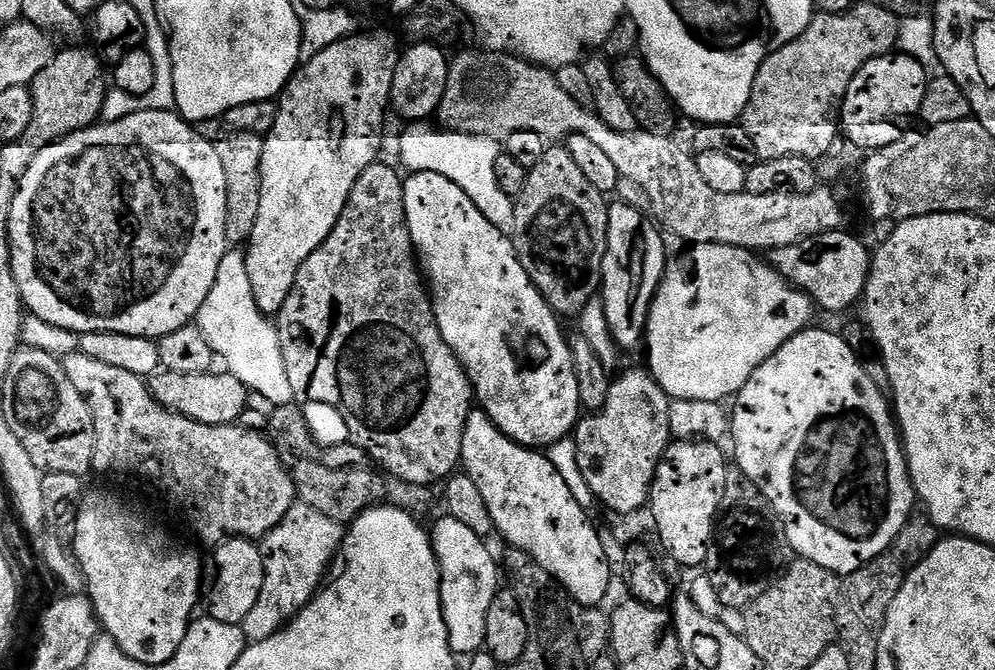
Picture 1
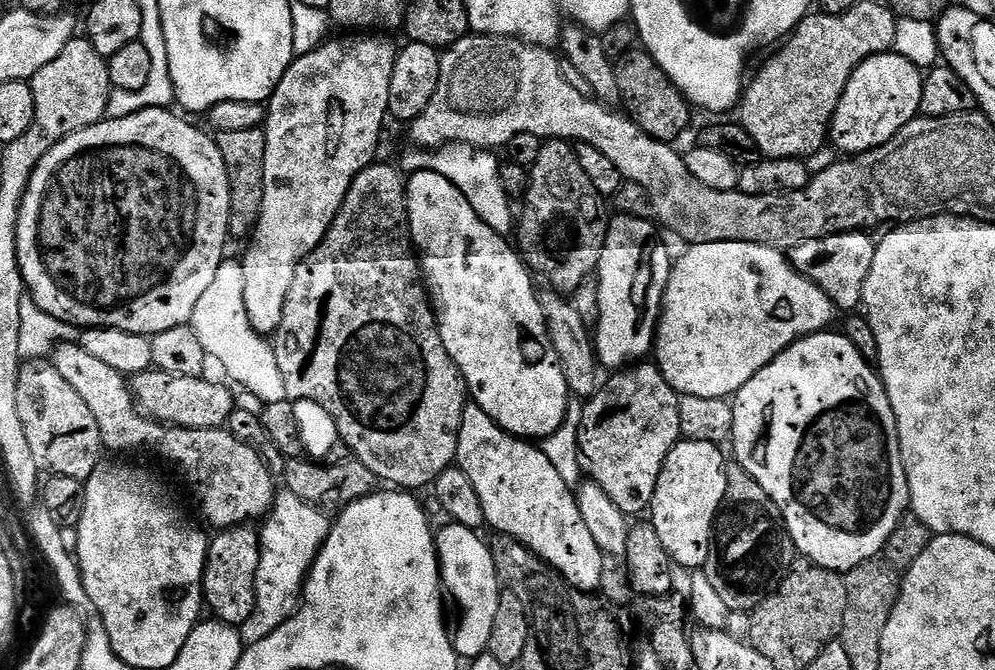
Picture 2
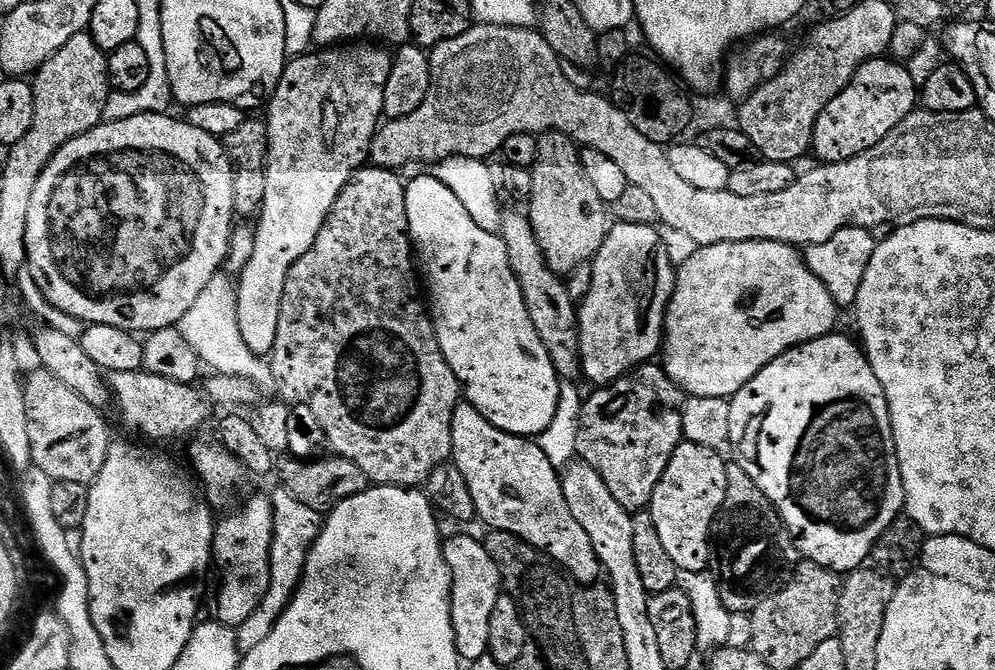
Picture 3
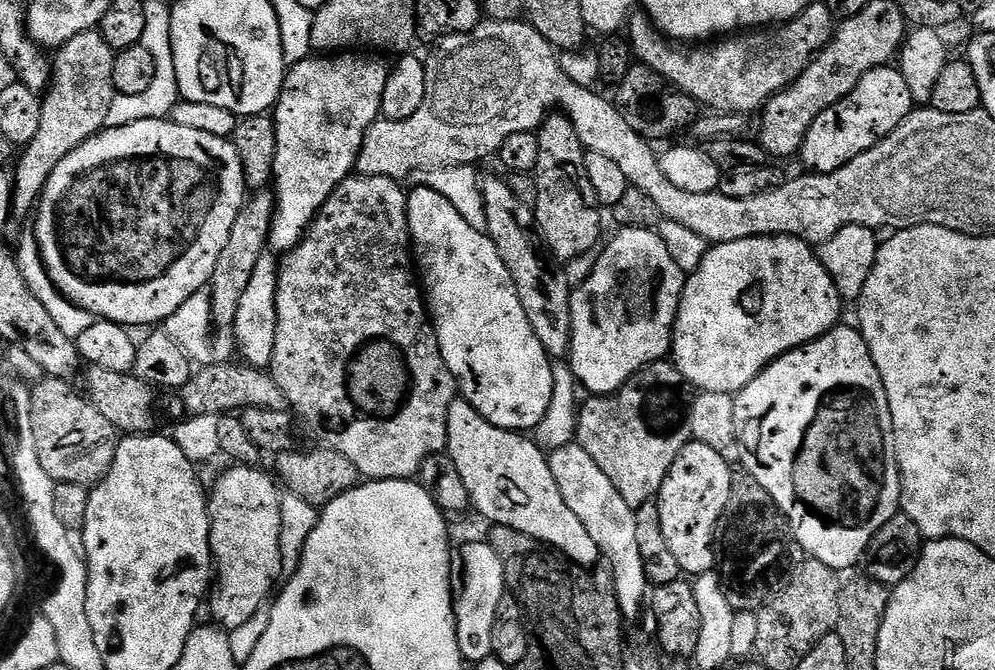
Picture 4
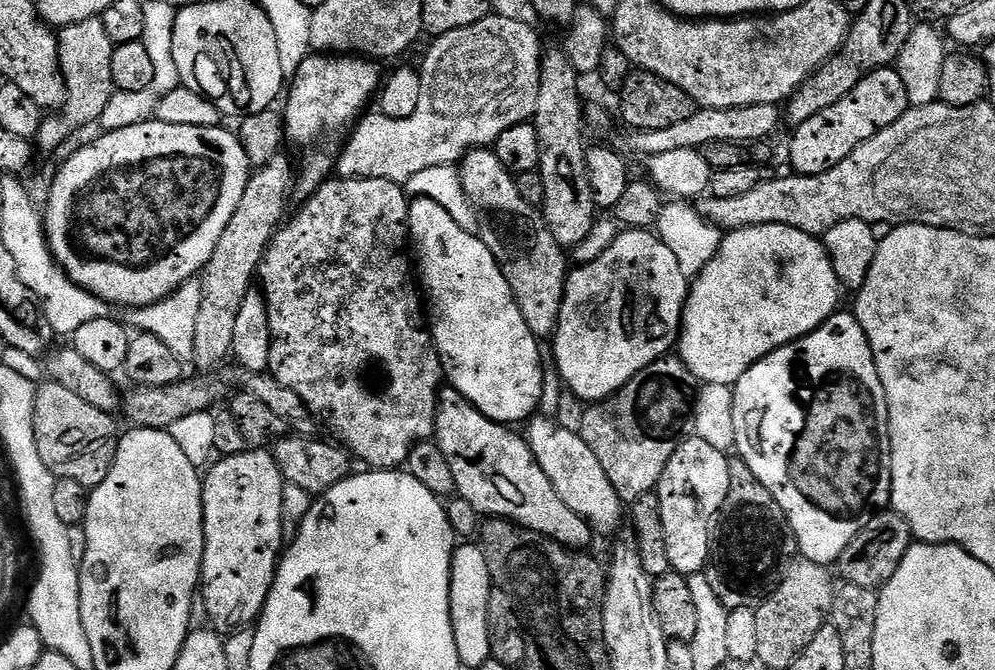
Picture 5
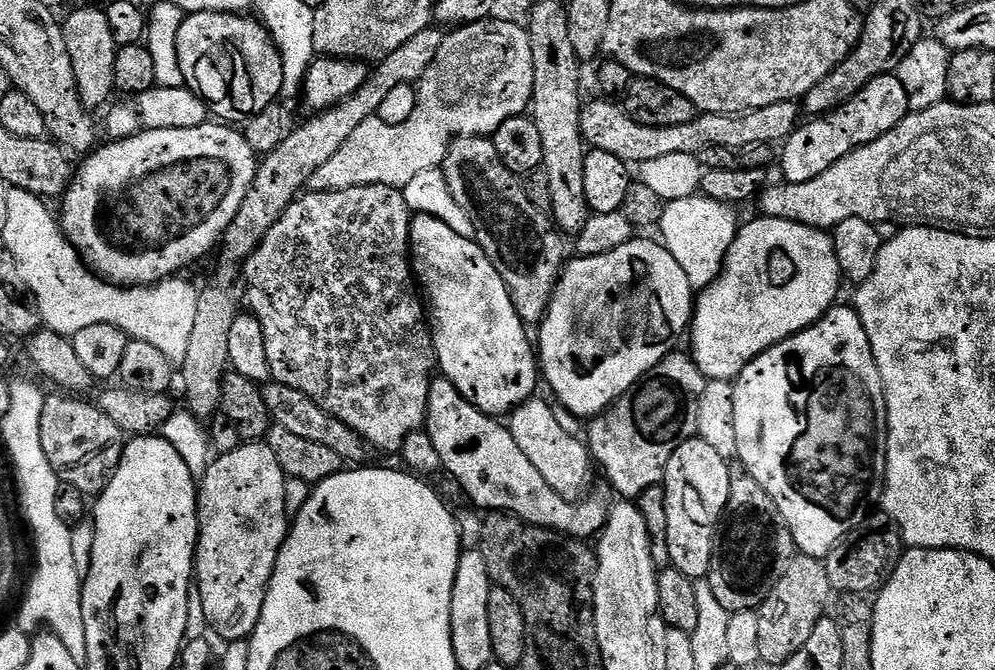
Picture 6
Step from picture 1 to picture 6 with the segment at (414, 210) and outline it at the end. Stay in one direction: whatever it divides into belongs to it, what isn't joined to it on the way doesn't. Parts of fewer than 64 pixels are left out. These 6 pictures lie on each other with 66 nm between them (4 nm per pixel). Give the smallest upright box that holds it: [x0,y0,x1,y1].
[410,212,538,417]

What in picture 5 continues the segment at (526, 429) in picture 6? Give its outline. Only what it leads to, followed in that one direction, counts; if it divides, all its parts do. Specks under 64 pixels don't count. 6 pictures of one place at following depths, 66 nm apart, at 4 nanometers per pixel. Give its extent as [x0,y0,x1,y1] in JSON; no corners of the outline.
[526,414,626,536]

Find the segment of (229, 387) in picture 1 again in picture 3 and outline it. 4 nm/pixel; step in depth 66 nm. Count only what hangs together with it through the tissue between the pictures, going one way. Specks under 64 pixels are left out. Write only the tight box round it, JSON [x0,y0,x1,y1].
[108,370,209,440]

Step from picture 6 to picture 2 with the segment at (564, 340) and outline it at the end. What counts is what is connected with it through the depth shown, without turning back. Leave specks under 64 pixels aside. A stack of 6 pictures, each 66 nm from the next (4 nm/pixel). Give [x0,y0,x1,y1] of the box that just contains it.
[594,215,672,370]

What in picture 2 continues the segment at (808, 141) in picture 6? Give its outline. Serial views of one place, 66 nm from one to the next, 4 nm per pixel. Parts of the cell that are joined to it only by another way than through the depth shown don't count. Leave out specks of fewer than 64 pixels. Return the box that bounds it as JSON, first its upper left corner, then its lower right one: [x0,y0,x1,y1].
[828,50,925,158]

